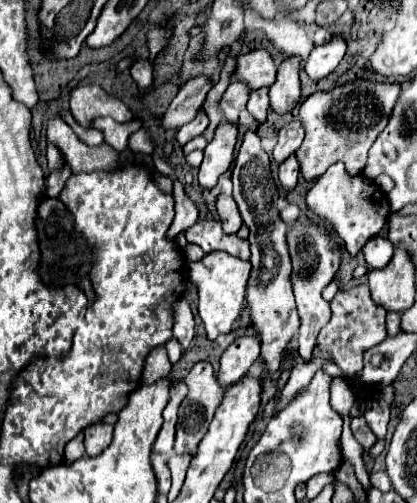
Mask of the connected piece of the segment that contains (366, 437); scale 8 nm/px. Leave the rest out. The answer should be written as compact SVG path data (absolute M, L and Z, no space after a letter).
M354 416L354 418L350 418L350 428L352 428L354 438L364 446L364 450L368 450L368 448L376 442L376 436L374 436L374 432L368 428L364 416Z

